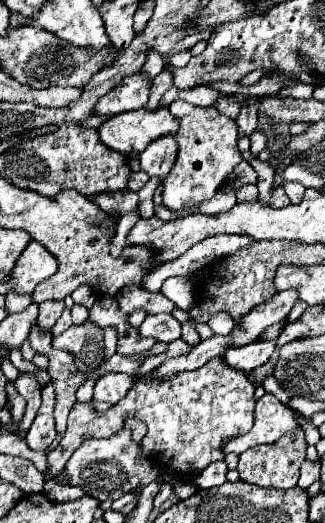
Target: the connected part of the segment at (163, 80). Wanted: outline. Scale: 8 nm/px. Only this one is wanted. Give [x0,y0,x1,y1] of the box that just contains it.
[146,70,174,110]

